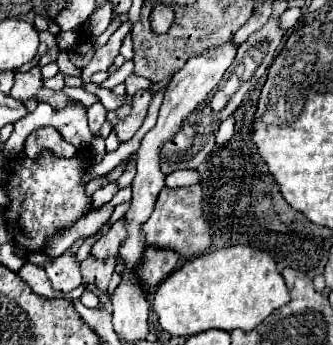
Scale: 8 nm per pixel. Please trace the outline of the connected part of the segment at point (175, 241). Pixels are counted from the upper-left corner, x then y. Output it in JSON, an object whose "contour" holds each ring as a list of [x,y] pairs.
{"contour":[[[201,184],[189,188],[163,188],[151,218],[143,224],[143,232],[147,234],[147,244],[171,246],[171,250],[179,250],[183,258],[203,254],[213,238],[211,238],[211,228],[201,212],[201,200],[203,200]]]}

